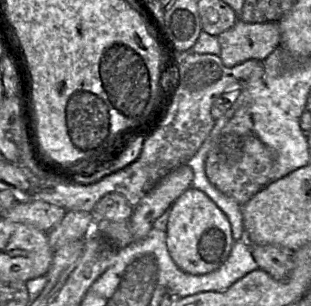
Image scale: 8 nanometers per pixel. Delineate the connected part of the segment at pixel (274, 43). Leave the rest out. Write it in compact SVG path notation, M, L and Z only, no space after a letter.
M237 19L235 25L217 36L221 60L233 67L246 60L265 60L281 45L278 22L247 23Z

